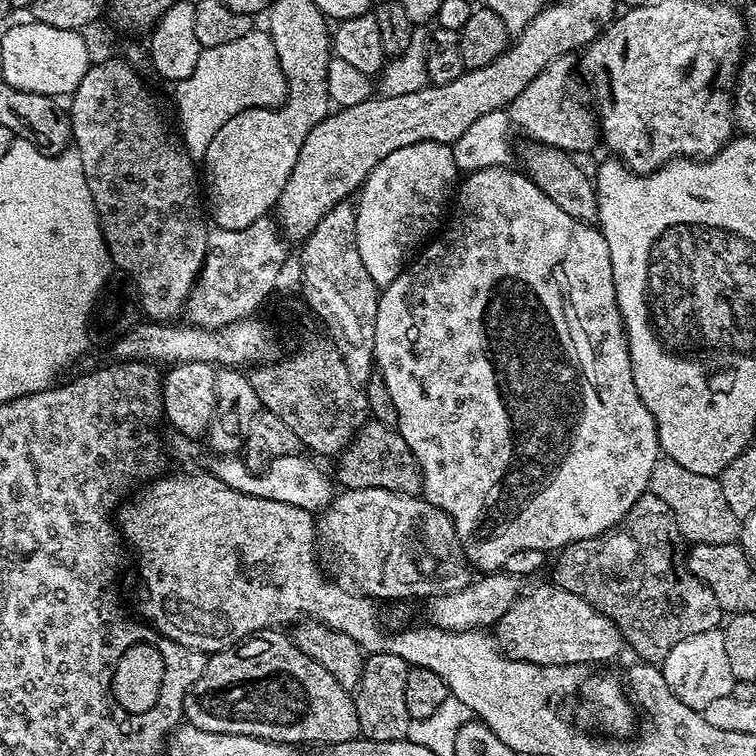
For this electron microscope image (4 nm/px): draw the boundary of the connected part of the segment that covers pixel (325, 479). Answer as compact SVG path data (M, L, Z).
M216 454L211 457L207 471L218 482L226 482L230 490L250 494L254 498L270 498L270 502L286 502L286 506L298 506L302 510L316 514L324 509L334 495L334 480L315 464L315 459L304 454L295 456L274 456L267 461L268 472L251 472L236 454Z

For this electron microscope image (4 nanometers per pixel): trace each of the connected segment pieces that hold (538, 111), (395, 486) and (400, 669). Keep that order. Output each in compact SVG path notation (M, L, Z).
M571 55L560 56L550 62L550 66L546 66L546 70L542 70L542 74L538 74L538 78L534 78L534 82L530 82L530 86L526 86L518 98L514 98L506 111L509 121L515 127L517 124L531 141L577 154L576 152L588 152L595 146L596 140L598 141L598 124L591 111L576 113L568 101L568 79L572 76L572 64L574 68Z
M369 419L354 434L354 438L335 457L336 472L334 480L341 489L345 488L381 488L397 492L403 496L420 496L422 481L420 467L402 434L396 428Z
M373 652L365 659L362 678L354 689L360 736L365 740L390 742L408 739L409 714L406 710L406 678L410 665L398 654Z

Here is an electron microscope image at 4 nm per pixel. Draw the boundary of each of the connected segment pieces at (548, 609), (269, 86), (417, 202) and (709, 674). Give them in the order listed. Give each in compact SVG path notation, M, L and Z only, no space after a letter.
M551 582L521 594L494 625L494 639L500 645L500 651L511 660L542 666L604 664L622 649L620 631L610 618L594 610L594 606L578 598L578 594L570 594L570 590L557 588Z
M253 30L242 34L242 38L234 38L234 42L203 49L198 58L198 66L194 66L194 74L179 81L175 88L176 116L180 119L179 139L188 150L203 150L231 116L251 108L274 108L283 103L287 94L287 82L276 57L274 42L264 30Z
M433 140L414 142L414 146L402 146L402 150L386 154L386 158L382 158L382 162L374 166L374 170L368 175L358 193L354 207L358 255L362 257L362 266L366 266L366 271L370 274L370 278L374 278L377 288L383 290L390 282L394 282L394 278L398 278L398 274L404 272L413 253L441 227L457 184L458 169L451 147Z
M720 628L705 630L702 634L694 634L690 638L678 642L670 654L666 654L662 671L666 678L666 686L686 706L703 710L710 706L710 702L717 698L726 698L733 695L734 686L738 681L735 674L730 670L730 662L726 659L726 642Z

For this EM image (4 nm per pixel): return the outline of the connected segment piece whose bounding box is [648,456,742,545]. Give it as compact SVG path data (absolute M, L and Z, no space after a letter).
M662 456L656 460L648 483L649 493L670 506L681 537L690 544L722 545L739 539L741 519L730 510L717 477L695 474L692 470Z

